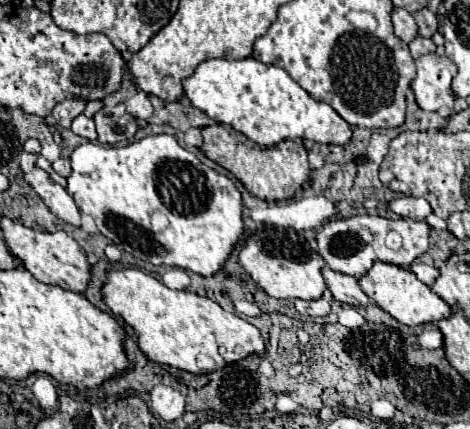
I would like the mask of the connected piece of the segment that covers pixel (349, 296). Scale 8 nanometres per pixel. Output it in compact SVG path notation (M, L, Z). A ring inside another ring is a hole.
M328 266L322 270L322 274L324 274L324 280L328 284L328 290L332 292L332 296L336 300L346 302L346 304L356 306L356 308L366 308L370 304L370 298L362 292L356 278L342 274L342 272L334 272Z

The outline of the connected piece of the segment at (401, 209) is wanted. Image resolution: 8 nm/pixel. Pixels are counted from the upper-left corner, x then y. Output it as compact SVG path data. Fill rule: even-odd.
M412 196L390 200L388 210L392 210L402 218L412 218L412 220L424 220L428 214L432 214L432 208L424 198L412 198Z

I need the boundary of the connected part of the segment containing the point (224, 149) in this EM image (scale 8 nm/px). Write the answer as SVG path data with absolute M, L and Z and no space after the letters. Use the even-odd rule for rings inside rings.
M212 124L202 128L204 144L200 150L222 168L230 170L250 194L268 200L290 200L296 190L302 188L302 184L310 178L310 166L308 166L308 152L302 146L302 142L284 140L270 148L260 148L256 142L246 138L244 134L236 132L232 126L226 124Z

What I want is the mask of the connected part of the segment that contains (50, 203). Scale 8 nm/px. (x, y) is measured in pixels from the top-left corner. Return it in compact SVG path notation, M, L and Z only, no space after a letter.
M36 166L32 172L24 174L24 178L58 218L62 218L64 222L68 222L72 226L80 226L80 210L78 210L76 202L60 184L56 184L48 176L48 172L44 172L42 168Z

